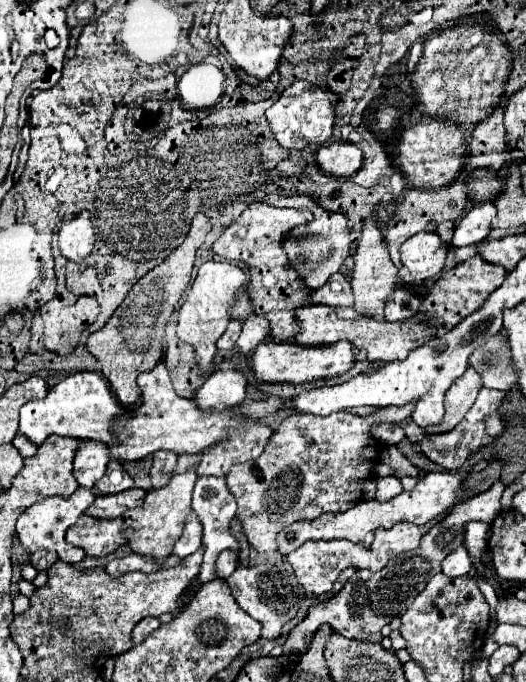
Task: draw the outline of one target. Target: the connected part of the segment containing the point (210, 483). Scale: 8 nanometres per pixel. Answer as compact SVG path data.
M200 477L196 481L194 487L194 497L192 497L192 509L198 515L198 519L202 519L202 527L204 527L204 537L202 537L202 545L204 545L204 561L202 561L202 571L200 571L200 581L212 581L216 579L216 569L214 569L214 561L216 557L224 551L224 549L234 549L238 551L238 543L236 539L230 535L228 525L232 521L232 517L236 515L236 503L234 503L234 495L230 495L228 487L226 487L226 479L224 477Z

